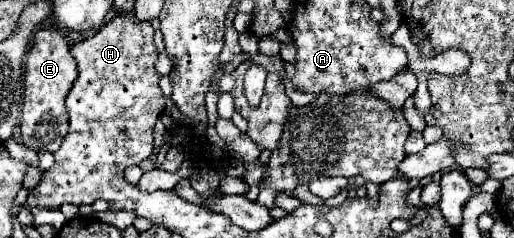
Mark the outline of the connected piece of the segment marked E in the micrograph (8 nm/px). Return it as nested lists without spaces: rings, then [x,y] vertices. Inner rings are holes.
[[[38,30],[32,42],[30,52],[26,54],[26,94],[22,104],[22,140],[24,146],[28,146],[34,152],[48,150],[56,152],[68,134],[68,112],[64,106],[64,100],[78,78],[78,66],[76,60],[70,56],[68,42],[64,36],[54,30]]]

